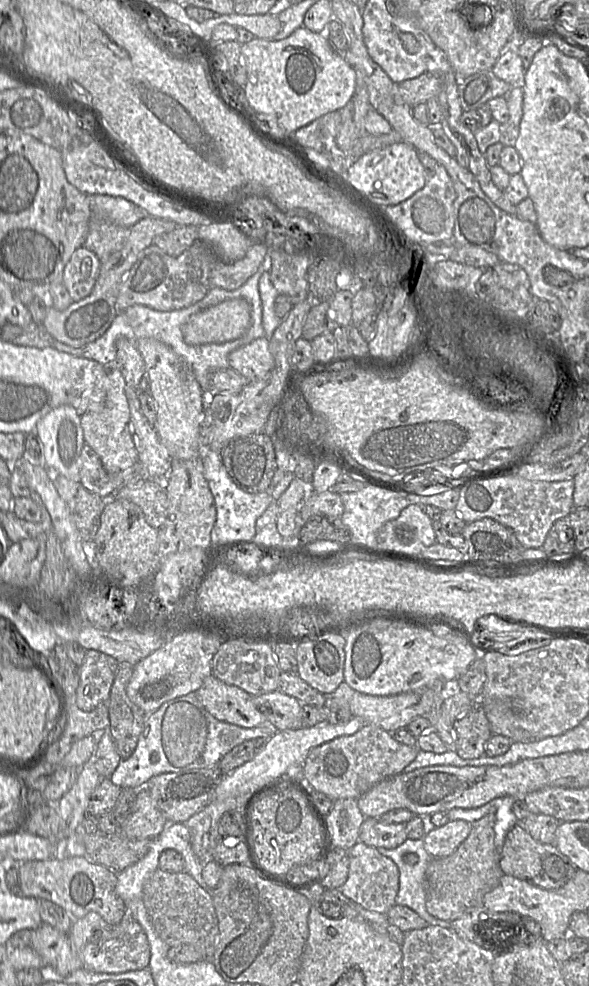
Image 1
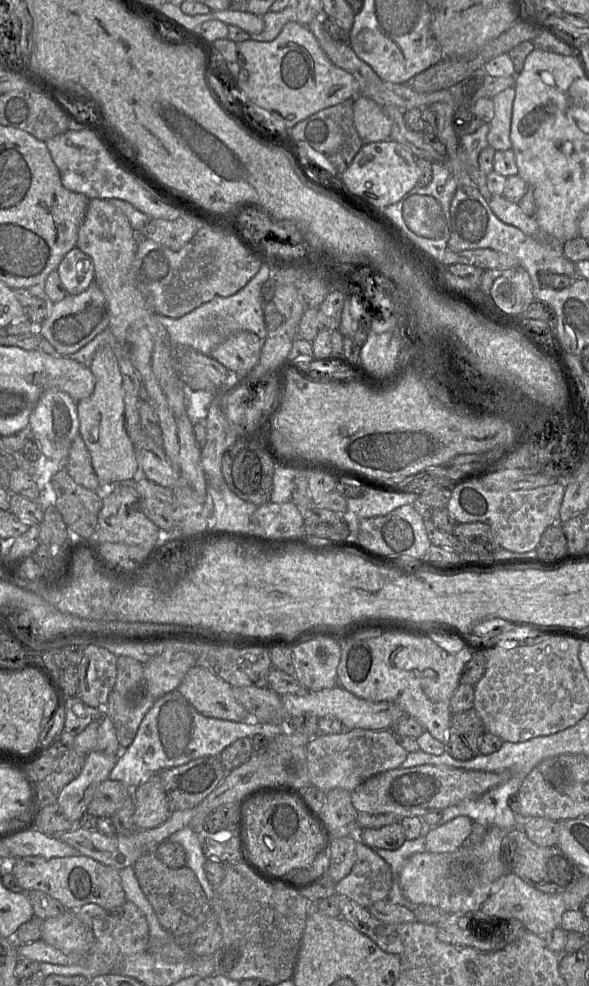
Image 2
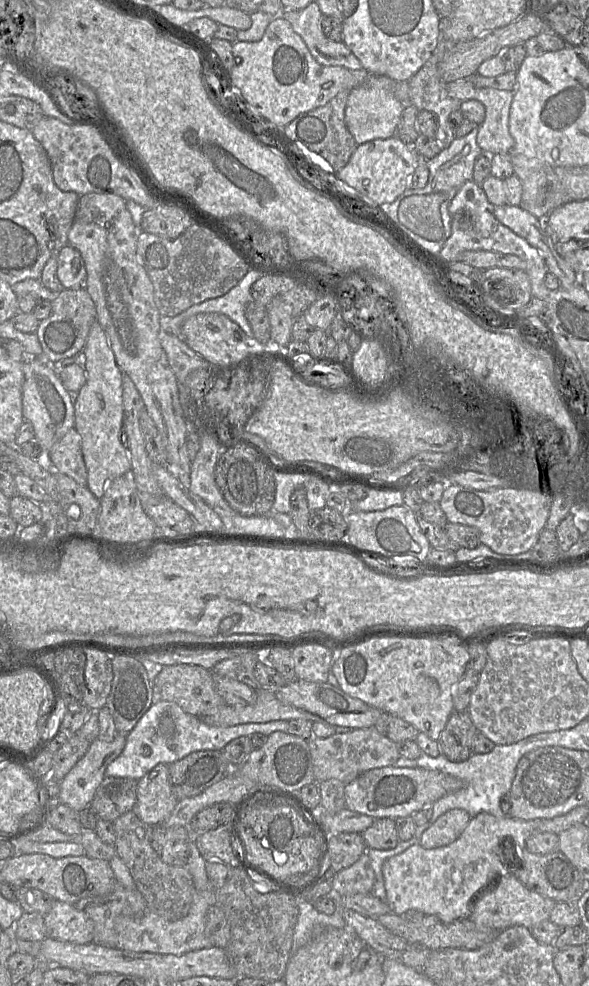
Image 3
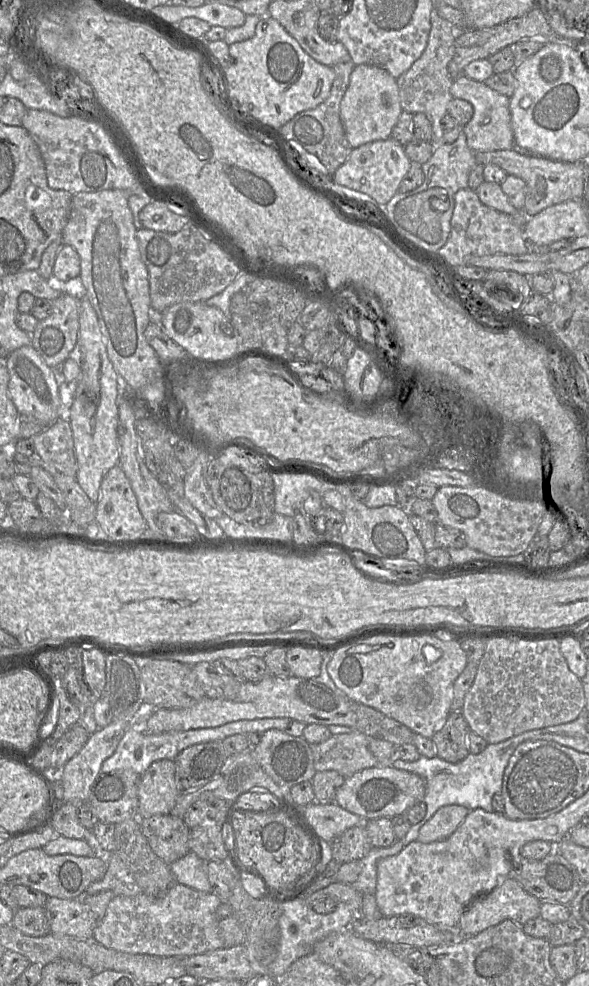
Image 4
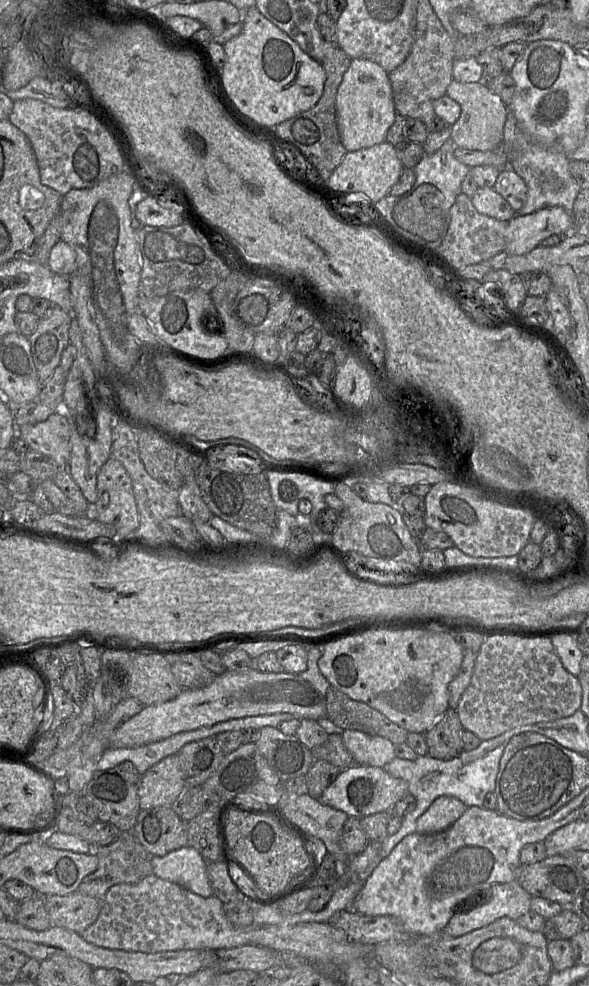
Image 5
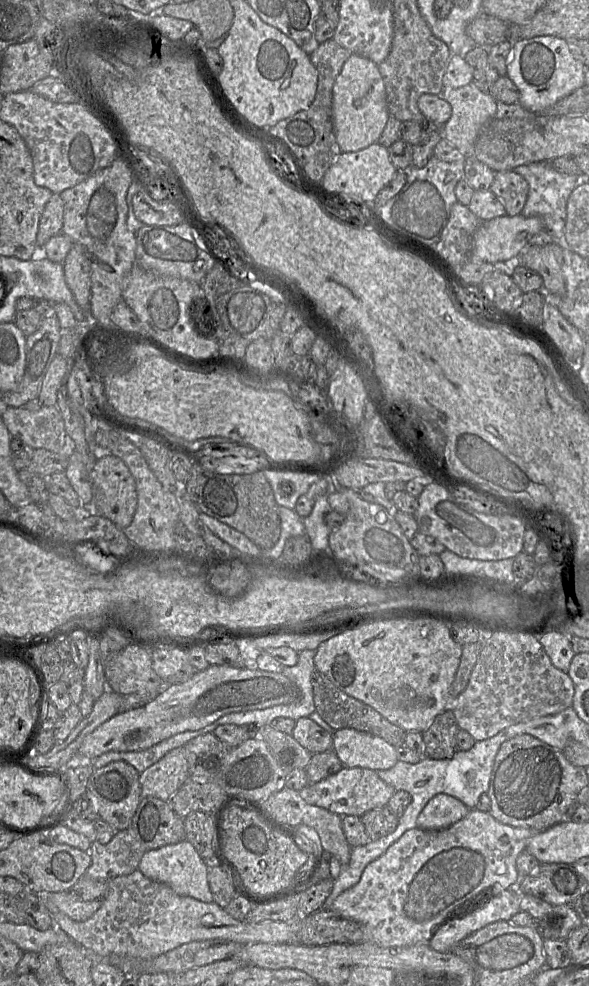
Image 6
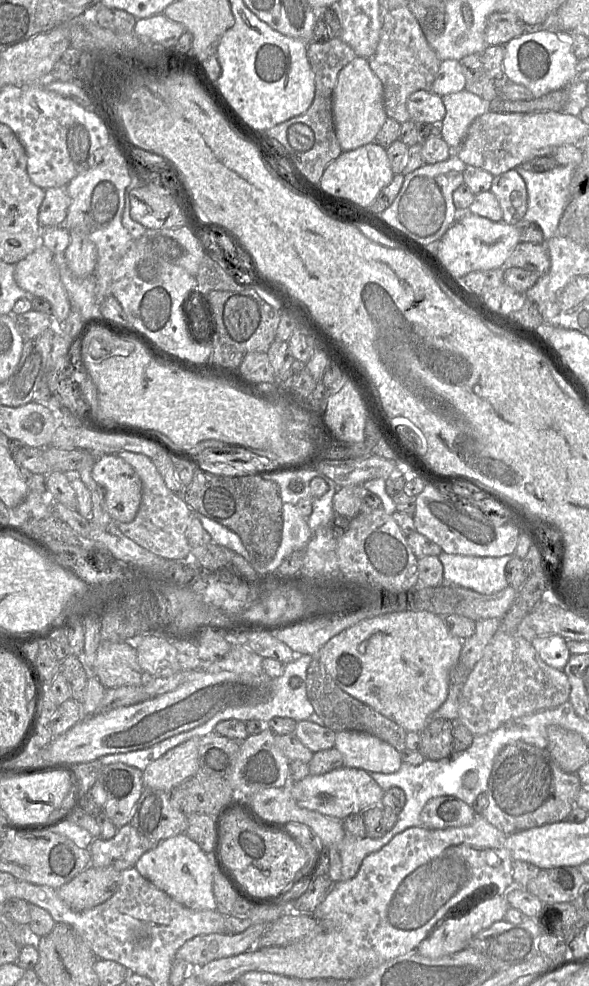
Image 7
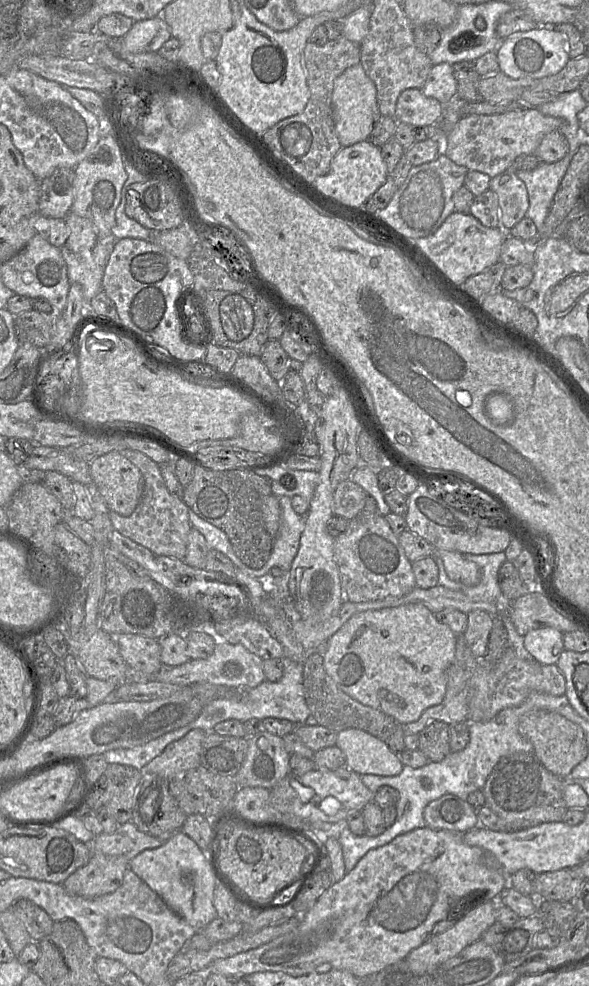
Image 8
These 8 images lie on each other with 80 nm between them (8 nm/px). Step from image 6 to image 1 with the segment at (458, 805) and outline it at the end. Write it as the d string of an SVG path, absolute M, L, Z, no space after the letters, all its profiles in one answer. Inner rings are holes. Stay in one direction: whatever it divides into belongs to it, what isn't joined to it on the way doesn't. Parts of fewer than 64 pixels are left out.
M465 820L449 821L424 836L424 848L432 859L446 857L467 838L470 830L471 824Z

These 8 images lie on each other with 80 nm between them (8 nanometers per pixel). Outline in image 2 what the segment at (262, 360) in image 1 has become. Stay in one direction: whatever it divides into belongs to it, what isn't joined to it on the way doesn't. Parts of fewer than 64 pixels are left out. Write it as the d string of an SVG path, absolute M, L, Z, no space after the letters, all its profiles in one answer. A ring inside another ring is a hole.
M240 331L229 335L215 347L210 357L225 366L231 373L241 377L253 376L253 369L259 363L263 339L256 334Z

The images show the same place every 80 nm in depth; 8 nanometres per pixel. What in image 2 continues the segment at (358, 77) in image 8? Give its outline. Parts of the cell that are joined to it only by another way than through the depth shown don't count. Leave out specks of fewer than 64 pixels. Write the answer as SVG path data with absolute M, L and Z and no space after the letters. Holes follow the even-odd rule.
M363 95L353 101L353 123L364 144L390 139L392 124L382 108Z

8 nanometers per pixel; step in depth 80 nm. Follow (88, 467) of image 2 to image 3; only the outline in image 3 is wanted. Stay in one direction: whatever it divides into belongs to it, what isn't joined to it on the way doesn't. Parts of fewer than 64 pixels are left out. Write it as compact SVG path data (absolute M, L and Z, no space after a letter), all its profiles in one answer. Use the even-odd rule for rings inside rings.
M70 429L48 451L55 470L73 478L79 485L87 486L87 469L84 463L81 436Z

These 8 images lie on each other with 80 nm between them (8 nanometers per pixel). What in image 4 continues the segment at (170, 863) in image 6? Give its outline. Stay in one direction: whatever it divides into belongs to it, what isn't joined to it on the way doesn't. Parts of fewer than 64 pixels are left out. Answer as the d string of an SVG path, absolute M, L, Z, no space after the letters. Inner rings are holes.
M189 851L182 858L171 863L169 868L177 883L199 892L211 892L206 863L194 852Z

